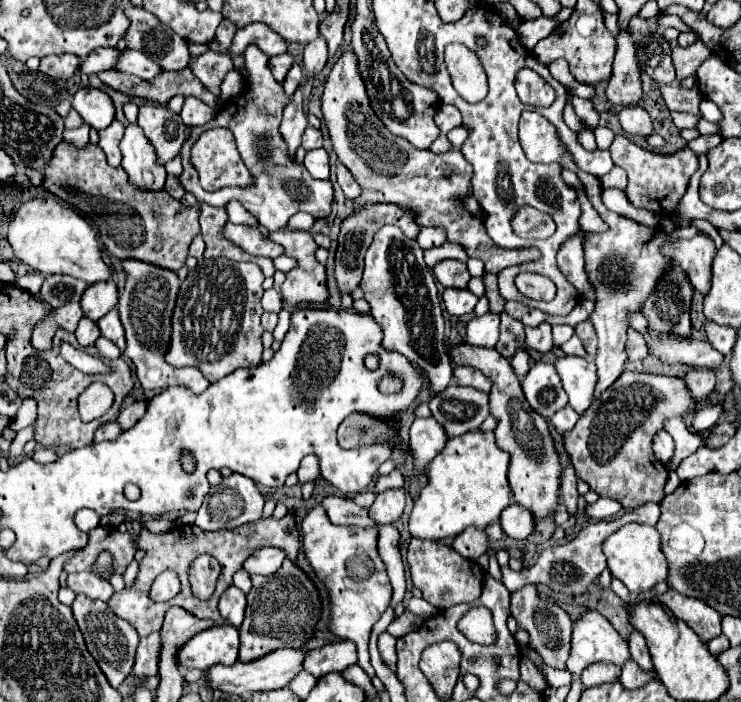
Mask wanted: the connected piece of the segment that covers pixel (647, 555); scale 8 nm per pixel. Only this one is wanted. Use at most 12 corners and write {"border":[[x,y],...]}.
{"border":[[629,522],[605,540],[611,574],[633,596],[667,578],[653,526]]}

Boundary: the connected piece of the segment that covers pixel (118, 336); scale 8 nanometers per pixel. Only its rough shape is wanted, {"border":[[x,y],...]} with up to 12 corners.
{"border":[[115,308],[97,326],[101,336],[125,348],[125,334]]}

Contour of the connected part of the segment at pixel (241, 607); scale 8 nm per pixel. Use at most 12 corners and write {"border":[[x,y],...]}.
{"border":[[229,586],[219,598],[219,612],[239,628],[245,594]]}

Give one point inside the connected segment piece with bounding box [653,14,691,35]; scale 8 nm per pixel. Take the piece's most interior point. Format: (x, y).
(664, 21)

